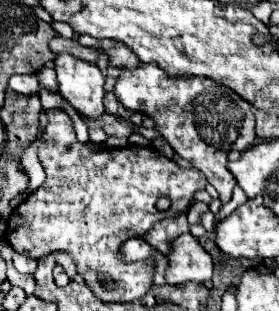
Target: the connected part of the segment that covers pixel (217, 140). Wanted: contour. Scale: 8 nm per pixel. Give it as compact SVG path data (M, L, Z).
M142 63L134 71L122 71L116 89L118 101L130 113L152 115L156 131L172 145L172 149L202 171L210 185L220 193L220 201L228 203L236 179L228 171L228 151L248 149L256 141L254 107L240 95L212 79L168 77L156 63Z

